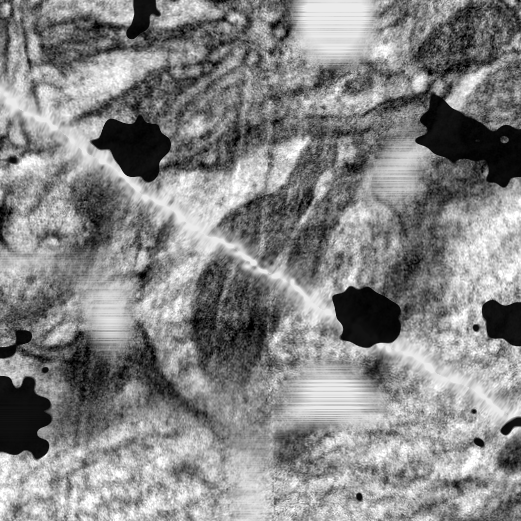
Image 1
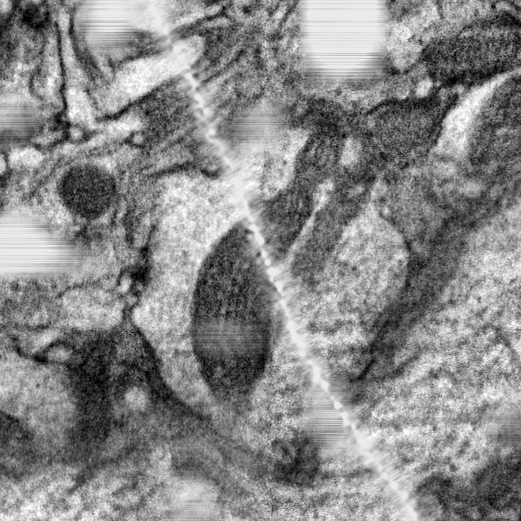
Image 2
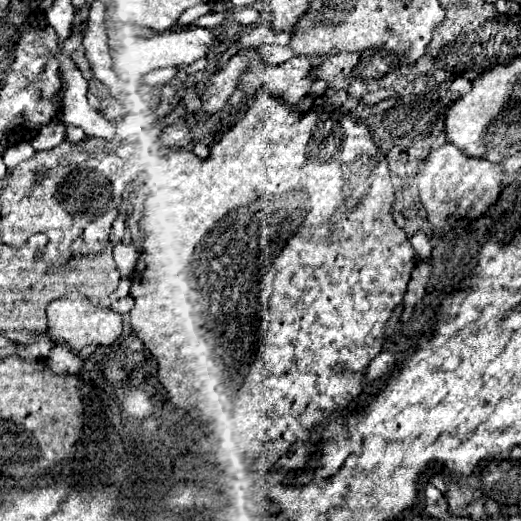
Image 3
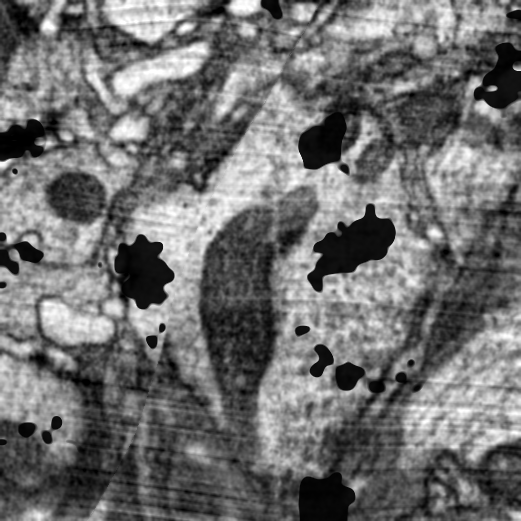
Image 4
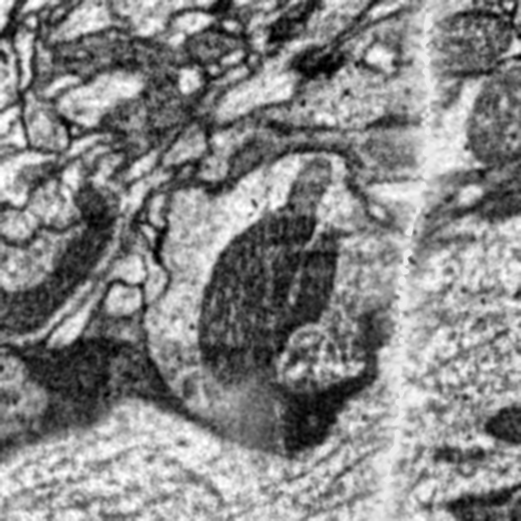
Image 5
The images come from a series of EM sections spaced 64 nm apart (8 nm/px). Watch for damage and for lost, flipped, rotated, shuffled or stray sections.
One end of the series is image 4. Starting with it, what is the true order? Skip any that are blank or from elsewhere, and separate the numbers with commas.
4, 3, 2, 1, 5

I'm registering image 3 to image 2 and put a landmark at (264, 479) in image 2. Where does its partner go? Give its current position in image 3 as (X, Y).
(257, 463)

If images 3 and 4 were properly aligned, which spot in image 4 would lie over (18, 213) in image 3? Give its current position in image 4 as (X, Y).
(10, 214)

